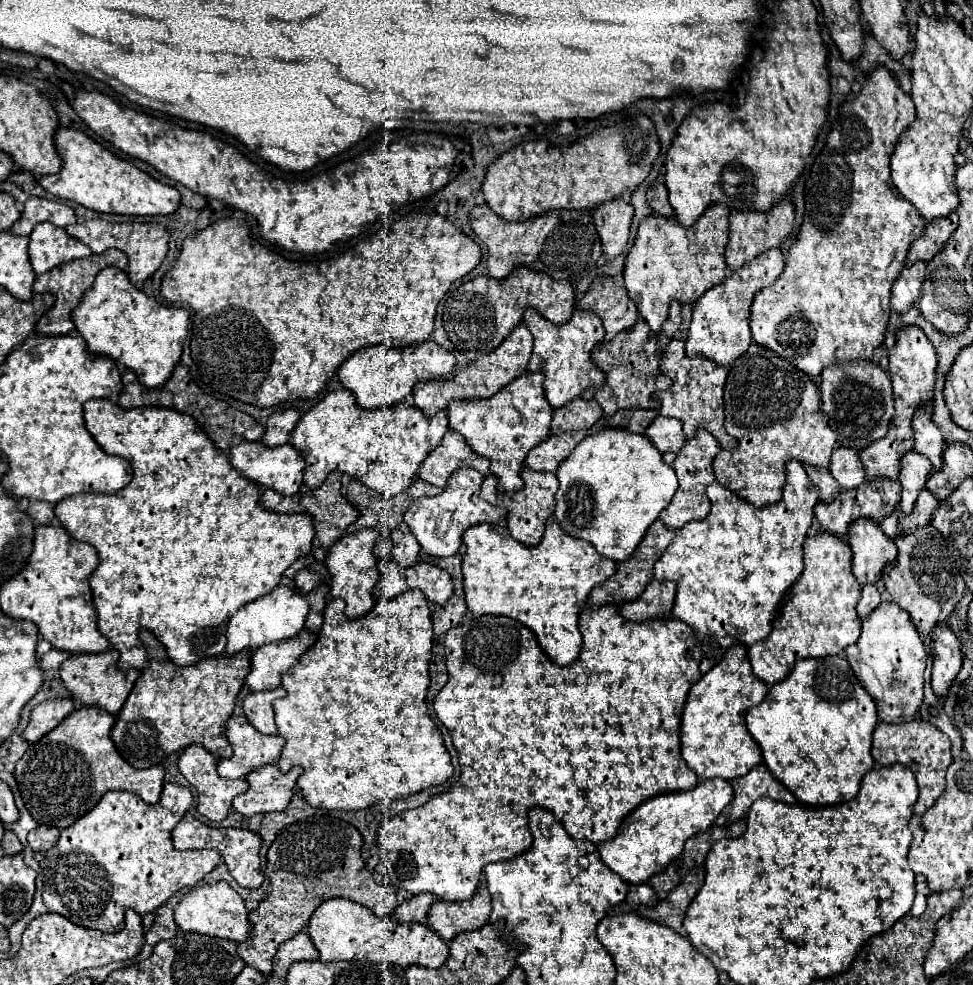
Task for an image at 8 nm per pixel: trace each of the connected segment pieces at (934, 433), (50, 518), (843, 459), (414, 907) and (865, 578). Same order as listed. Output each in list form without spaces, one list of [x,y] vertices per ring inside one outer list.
[[[919,411],[913,417],[913,431],[915,431],[915,451],[927,457],[933,463],[933,469],[939,471],[943,467],[943,449],[945,441],[939,427],[931,421],[927,411]]]
[[[31,501],[29,509],[27,509],[29,517],[35,519],[41,525],[59,525],[59,519],[53,513],[53,505],[45,503],[45,501]]]
[[[843,447],[833,451],[829,473],[835,477],[835,481],[845,491],[859,487],[865,481],[859,453],[851,453],[851,449],[843,449]]]
[[[413,895],[409,897],[407,901],[403,901],[397,909],[395,909],[395,917],[399,923],[411,923],[411,921],[417,921],[417,923],[425,923],[427,919],[427,913],[431,909],[431,905],[435,903],[437,897],[431,897],[431,895]]]
[[[859,521],[851,525],[847,541],[853,551],[853,575],[861,585],[877,583],[885,565],[895,563],[897,547],[877,525]]]

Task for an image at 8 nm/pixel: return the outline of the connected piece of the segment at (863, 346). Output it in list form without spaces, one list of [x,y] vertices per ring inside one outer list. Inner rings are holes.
[[[877,67],[871,77],[867,77],[861,95],[849,95],[847,101],[843,103],[837,123],[833,125],[827,143],[823,147],[823,151],[815,157],[815,163],[811,165],[811,173],[805,185],[805,219],[801,225],[801,231],[793,243],[793,247],[787,253],[787,261],[785,261],[785,269],[783,275],[779,277],[779,281],[763,291],[759,291],[755,295],[753,301],[753,309],[751,309],[751,333],[753,333],[753,341],[757,345],[767,347],[769,351],[773,351],[775,355],[779,355],[781,359],[785,359],[787,363],[791,363],[793,367],[797,367],[799,371],[807,373],[813,381],[819,379],[821,371],[825,367],[831,367],[835,363],[843,363],[843,361],[857,361],[857,359],[865,359],[871,361],[875,349],[879,349],[883,345],[885,339],[885,331],[887,331],[887,323],[889,323],[889,297],[891,297],[891,285],[893,281],[901,275],[905,257],[907,257],[907,249],[911,247],[911,243],[915,239],[919,239],[925,231],[925,223],[919,217],[917,209],[905,201],[905,197],[899,195],[899,191],[895,189],[895,185],[891,185],[891,171],[889,171],[889,161],[891,161],[891,153],[895,151],[895,143],[899,141],[901,133],[909,129],[909,125],[915,121],[915,107],[913,107],[913,99],[909,95],[905,95],[899,87],[899,83],[893,79],[893,75],[885,69],[885,67]]]

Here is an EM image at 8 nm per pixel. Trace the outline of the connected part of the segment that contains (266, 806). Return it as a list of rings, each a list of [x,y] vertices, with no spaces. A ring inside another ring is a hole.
[[[265,765],[251,771],[245,777],[249,783],[249,791],[235,797],[233,811],[245,817],[269,811],[283,811],[293,797],[299,775],[299,767],[293,767],[289,773],[281,773],[275,765]]]

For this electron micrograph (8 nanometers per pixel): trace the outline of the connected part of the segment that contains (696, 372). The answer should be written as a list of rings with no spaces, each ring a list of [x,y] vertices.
[[[673,339],[665,347],[663,361],[661,361],[661,373],[671,379],[671,387],[661,397],[661,409],[659,409],[659,413],[665,415],[665,417],[679,419],[683,423],[683,435],[685,435],[685,439],[693,437],[695,431],[699,427],[703,427],[703,429],[707,429],[721,443],[721,449],[735,449],[737,441],[731,435],[727,435],[724,425],[723,393],[729,369],[723,369],[721,365],[715,365],[715,361],[707,361],[703,357],[689,359],[685,355],[683,341],[675,341]]]

